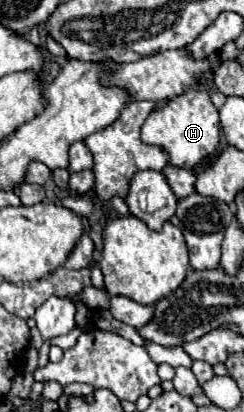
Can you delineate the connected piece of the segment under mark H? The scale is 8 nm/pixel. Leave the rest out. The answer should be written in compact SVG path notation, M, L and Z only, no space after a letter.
M189 88L177 98L165 100L161 110L149 114L141 128L141 140L145 144L159 144L169 154L169 164L195 170L209 158L219 144L219 112L213 106L209 94L201 88Z

